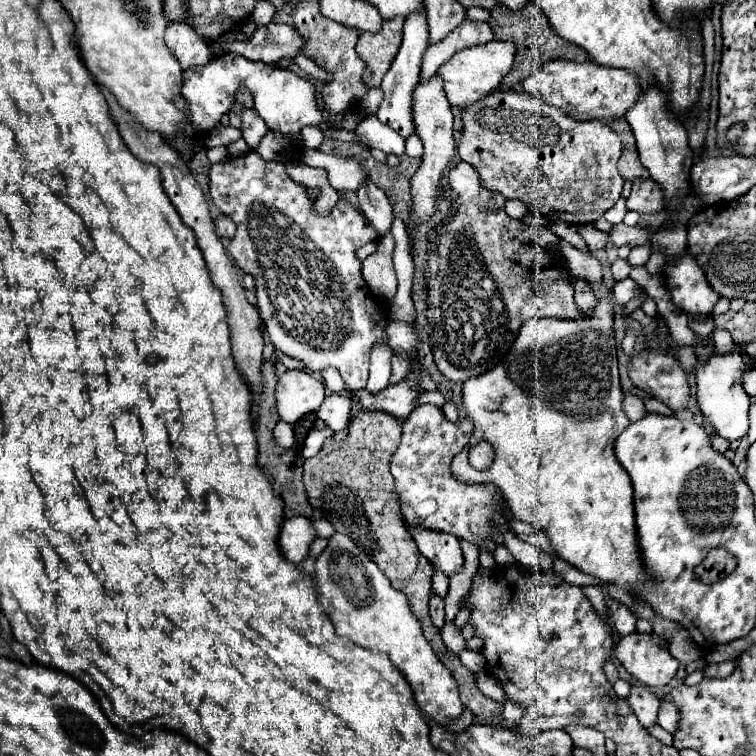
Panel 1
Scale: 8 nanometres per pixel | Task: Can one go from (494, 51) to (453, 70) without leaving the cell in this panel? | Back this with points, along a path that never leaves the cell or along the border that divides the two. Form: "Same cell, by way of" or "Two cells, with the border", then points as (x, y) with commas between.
Same cell, by way of (478, 69)

